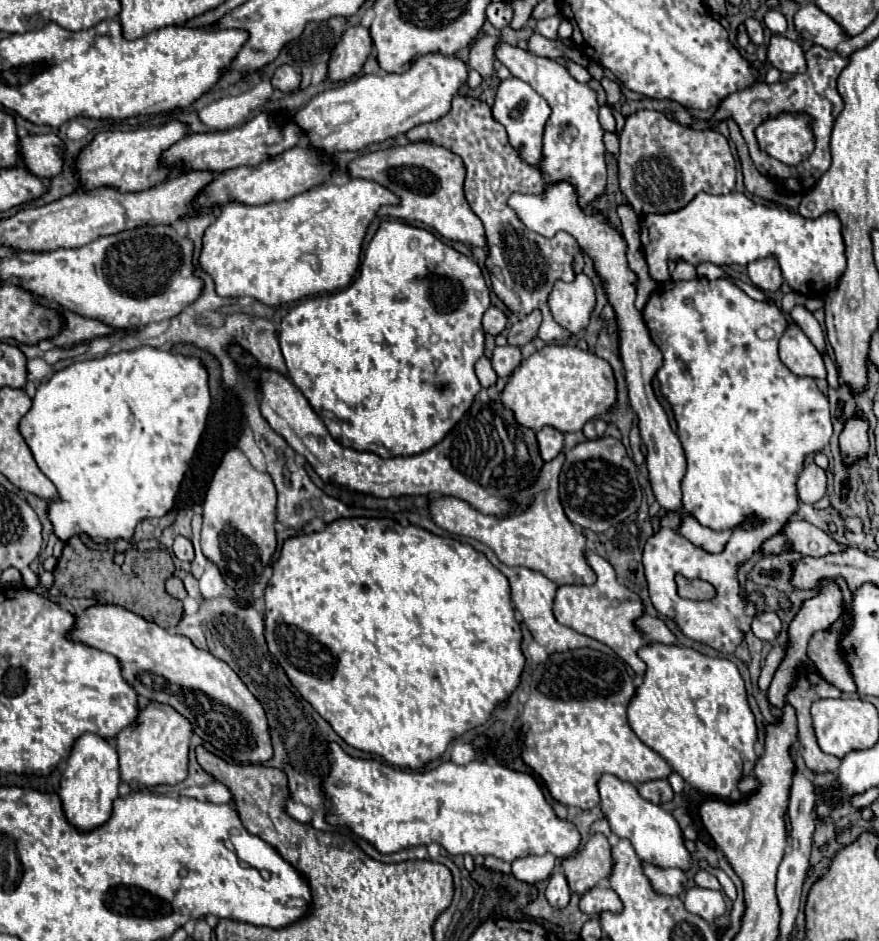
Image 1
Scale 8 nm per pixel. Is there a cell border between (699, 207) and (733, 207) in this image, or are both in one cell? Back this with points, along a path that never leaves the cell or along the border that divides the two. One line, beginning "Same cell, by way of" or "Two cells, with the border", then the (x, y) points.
Same cell, by way of (715, 201)

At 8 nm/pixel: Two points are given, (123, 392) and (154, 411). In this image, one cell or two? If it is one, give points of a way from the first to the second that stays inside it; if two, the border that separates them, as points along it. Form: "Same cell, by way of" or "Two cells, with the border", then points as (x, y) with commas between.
Same cell, by way of (139, 395)

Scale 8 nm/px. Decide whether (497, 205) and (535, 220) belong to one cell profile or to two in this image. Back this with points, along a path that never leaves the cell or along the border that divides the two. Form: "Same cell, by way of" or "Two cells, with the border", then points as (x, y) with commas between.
Two cells, with the border (522, 194), (512, 194), (508, 200), (510, 206), (531, 231), (546, 237)

